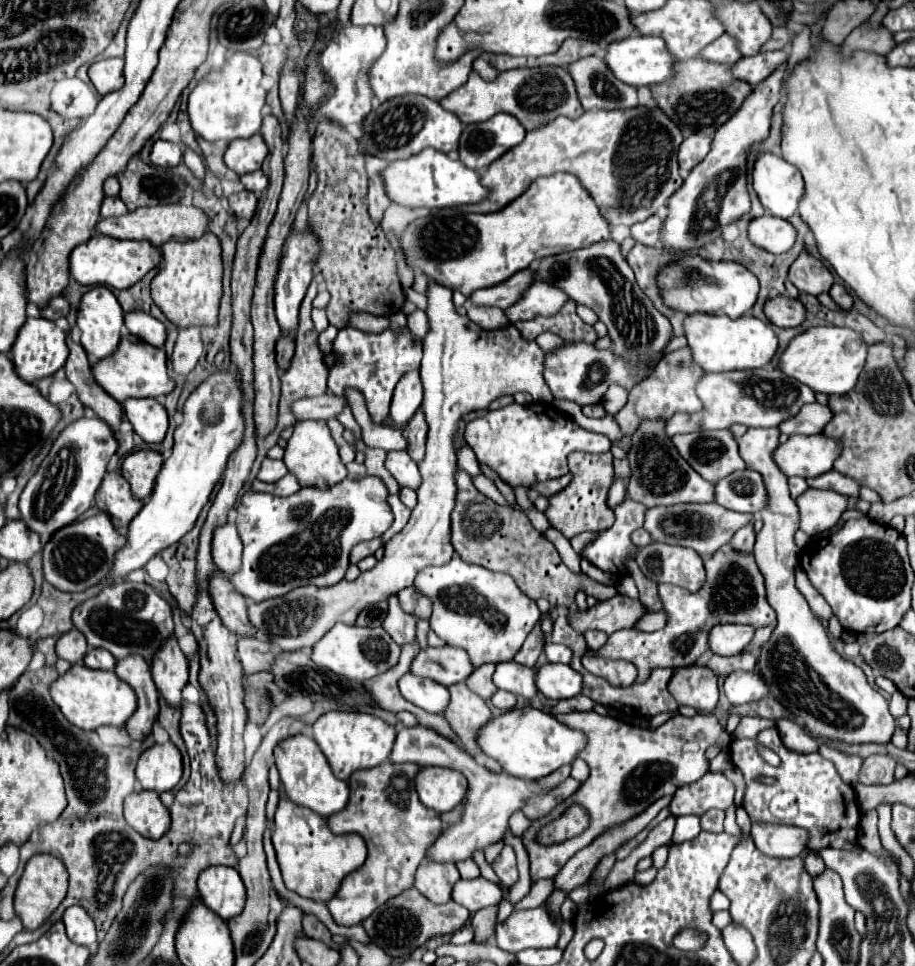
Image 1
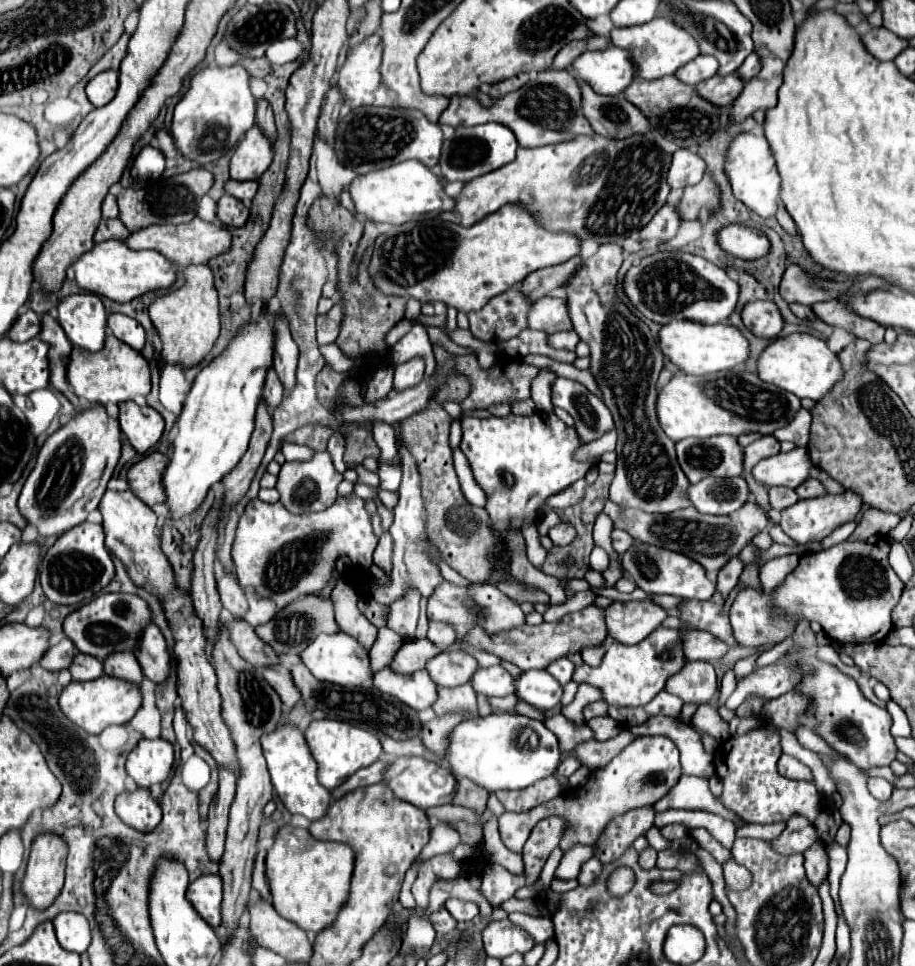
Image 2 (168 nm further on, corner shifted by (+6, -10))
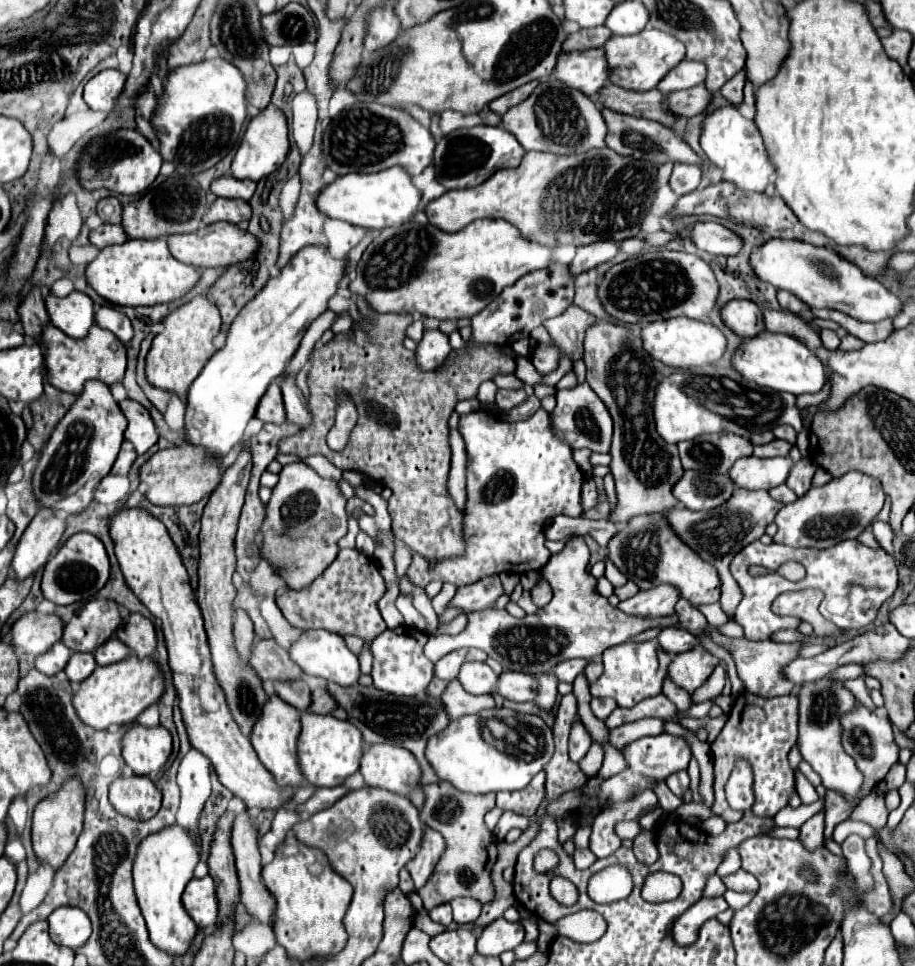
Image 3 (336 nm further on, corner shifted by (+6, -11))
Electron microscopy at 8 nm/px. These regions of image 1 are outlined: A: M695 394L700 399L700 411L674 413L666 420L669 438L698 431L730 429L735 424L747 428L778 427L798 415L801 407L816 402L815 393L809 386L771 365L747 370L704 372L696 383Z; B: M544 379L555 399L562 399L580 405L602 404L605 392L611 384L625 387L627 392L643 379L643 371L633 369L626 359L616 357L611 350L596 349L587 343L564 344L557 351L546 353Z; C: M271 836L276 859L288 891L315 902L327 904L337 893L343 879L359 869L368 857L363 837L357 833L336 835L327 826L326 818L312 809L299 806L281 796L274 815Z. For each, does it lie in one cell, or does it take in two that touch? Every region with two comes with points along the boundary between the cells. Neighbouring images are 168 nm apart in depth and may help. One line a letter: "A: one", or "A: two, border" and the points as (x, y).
A: one
B: one
C: one

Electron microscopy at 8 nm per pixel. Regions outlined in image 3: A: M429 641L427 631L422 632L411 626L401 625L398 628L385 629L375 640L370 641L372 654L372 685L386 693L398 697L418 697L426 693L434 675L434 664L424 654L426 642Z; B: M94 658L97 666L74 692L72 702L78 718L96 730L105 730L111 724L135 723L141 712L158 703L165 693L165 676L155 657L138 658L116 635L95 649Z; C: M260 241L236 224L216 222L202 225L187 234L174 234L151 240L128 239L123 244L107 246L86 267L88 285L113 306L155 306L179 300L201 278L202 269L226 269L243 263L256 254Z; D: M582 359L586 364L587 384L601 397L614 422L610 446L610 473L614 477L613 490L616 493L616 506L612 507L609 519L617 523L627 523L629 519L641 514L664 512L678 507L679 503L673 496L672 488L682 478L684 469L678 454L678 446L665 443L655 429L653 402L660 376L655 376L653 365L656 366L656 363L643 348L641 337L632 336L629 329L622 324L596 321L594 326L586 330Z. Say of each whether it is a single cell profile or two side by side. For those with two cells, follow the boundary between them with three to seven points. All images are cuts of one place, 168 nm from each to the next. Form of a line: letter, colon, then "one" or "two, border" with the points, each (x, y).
A: one
B: two, border (131, 652), (123, 660), (114, 661), (107, 665), (97, 665)
C: two, border (166, 237), (166, 244), (172, 255), (180, 261), (201, 269)
D: one

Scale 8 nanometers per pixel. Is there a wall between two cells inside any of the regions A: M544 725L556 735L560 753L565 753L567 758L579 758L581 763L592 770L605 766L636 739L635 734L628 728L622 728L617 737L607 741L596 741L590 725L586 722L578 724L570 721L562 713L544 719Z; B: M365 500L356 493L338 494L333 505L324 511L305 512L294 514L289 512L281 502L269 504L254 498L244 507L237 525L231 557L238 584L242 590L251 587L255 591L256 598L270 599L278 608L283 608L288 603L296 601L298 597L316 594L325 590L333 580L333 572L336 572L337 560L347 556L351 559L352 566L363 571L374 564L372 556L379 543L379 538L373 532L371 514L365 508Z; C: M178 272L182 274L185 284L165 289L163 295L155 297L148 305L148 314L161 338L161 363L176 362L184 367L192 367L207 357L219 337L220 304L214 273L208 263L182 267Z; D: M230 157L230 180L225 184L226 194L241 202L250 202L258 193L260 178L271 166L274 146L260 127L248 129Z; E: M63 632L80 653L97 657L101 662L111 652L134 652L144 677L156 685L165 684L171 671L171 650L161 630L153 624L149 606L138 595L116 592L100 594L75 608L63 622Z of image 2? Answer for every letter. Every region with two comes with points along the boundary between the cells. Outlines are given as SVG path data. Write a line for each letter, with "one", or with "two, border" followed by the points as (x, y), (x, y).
A: two, border (594, 740), (582, 743), (575, 750), (579, 757)
B: one
C: one
D: two, border (230, 179), (256, 179), (258, 181)
E: two, border (152, 624), (150, 623), (142, 631), (139, 643), (133, 649), (134, 651)

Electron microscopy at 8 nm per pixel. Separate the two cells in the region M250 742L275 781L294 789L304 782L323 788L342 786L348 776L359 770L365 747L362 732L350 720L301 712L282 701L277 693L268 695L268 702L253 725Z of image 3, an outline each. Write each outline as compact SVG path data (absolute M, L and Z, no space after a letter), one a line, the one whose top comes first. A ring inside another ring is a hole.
M278 694L268 695L268 702L265 702L256 725L253 725L250 742L257 752L261 763L273 774L275 781L283 786L291 786L298 789L304 783L304 777L298 765L297 742L301 731L302 712L290 706L288 702L282 701Z
M306 711L302 712L300 722L297 759L304 782L323 788L342 786L348 776L359 770L365 747L362 732L350 720L337 719L332 714L312 714Z

